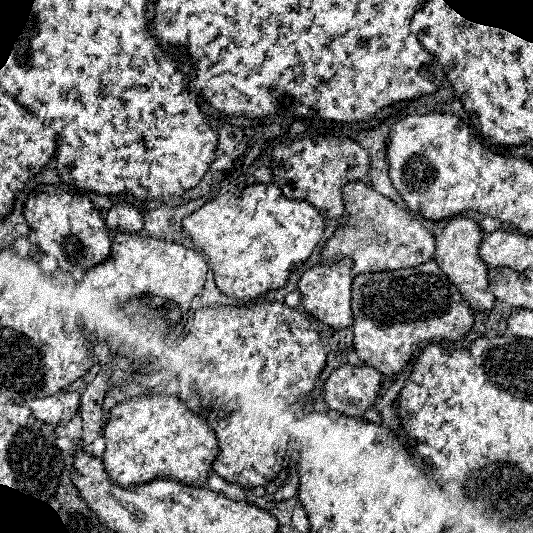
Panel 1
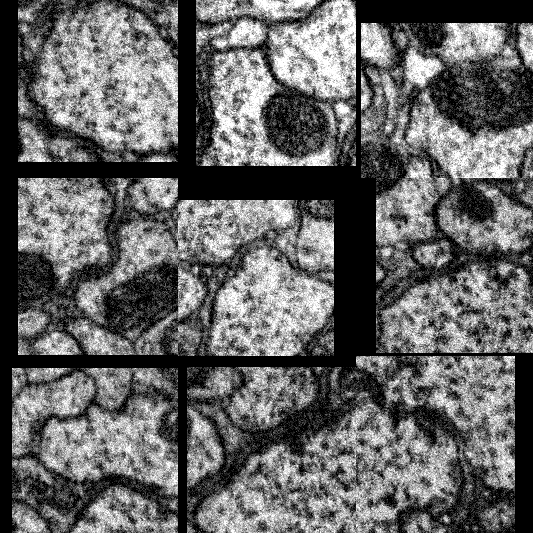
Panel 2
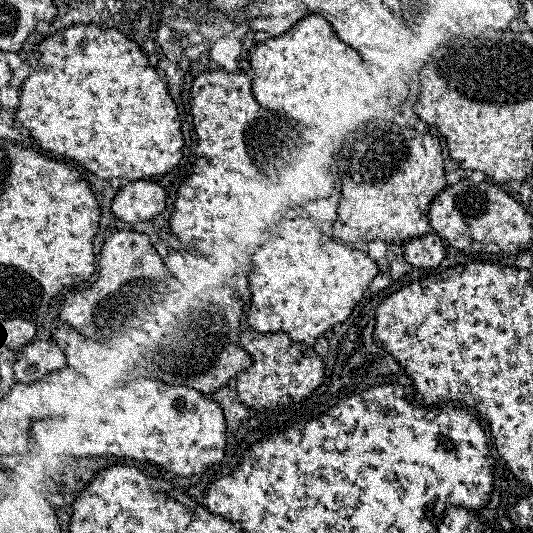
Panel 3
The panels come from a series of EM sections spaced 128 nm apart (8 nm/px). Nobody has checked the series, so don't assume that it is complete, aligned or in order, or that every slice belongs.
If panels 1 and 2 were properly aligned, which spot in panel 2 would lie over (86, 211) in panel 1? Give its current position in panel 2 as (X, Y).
(466, 238)

